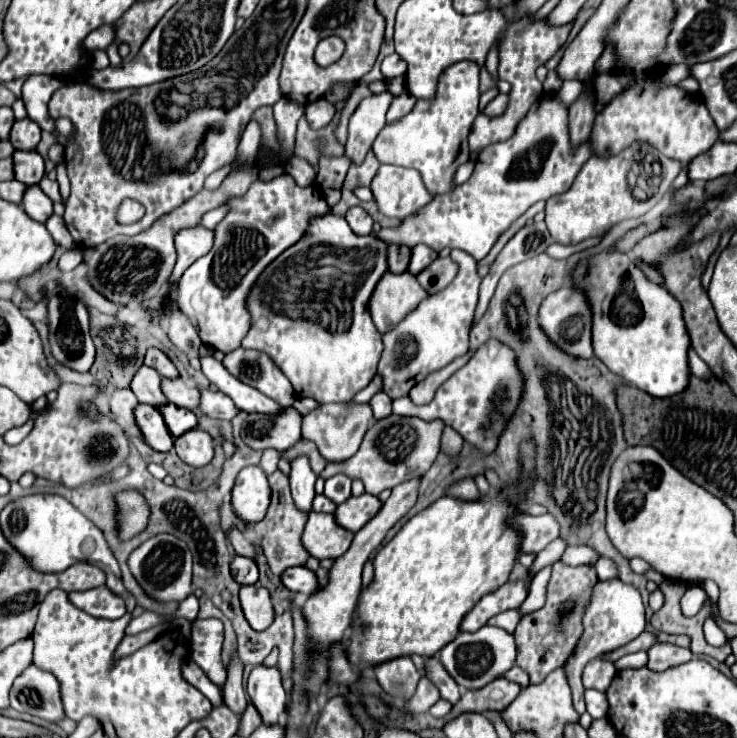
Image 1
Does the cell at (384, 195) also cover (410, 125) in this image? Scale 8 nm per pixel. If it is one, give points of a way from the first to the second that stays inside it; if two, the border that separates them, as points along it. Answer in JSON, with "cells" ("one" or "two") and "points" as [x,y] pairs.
{"cells":"two","points":[[381,165],[388,164],[418,170],[419,174],[421,174],[422,176],[424,185],[427,187],[427,190],[434,197]]}

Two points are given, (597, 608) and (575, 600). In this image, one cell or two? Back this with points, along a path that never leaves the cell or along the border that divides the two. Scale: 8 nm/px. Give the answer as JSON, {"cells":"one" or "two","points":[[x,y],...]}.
{"cells":"two","points":[[562,668],[563,664],[566,664],[566,661],[575,651],[577,642],[581,638],[584,611],[598,581]]}

